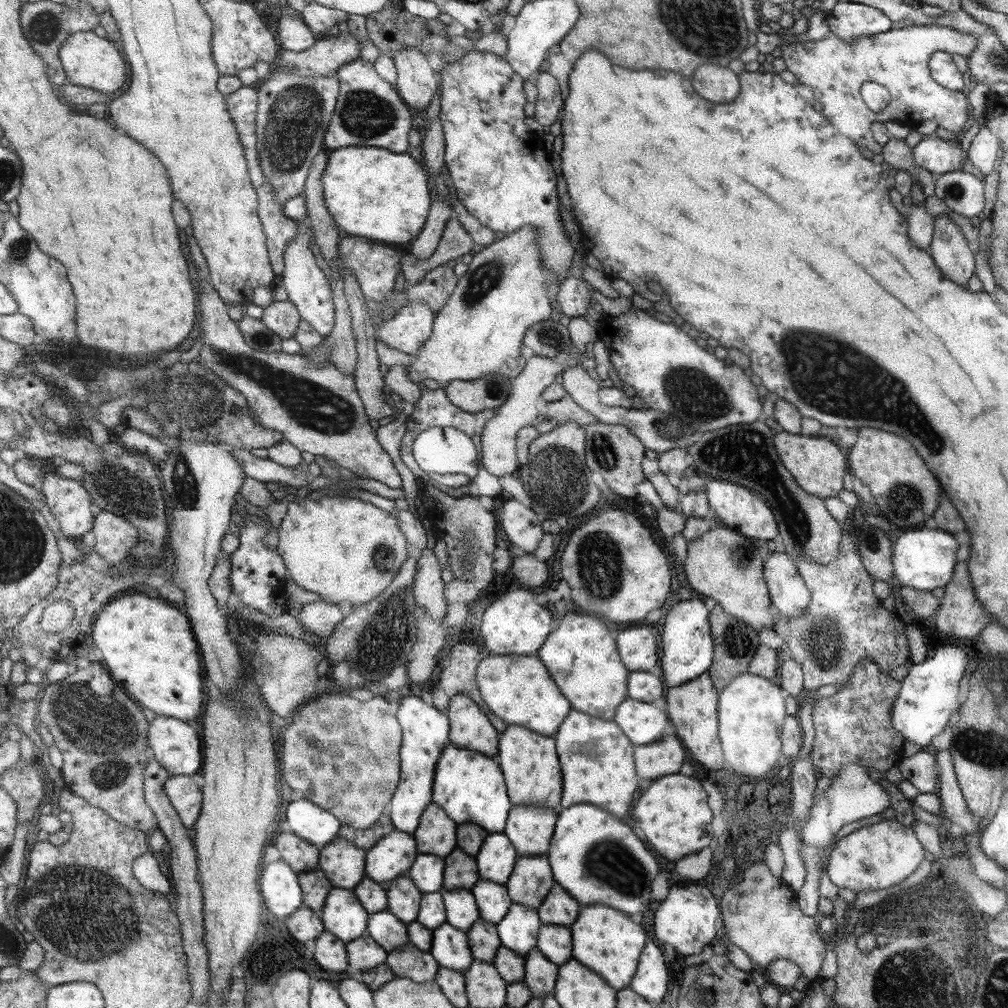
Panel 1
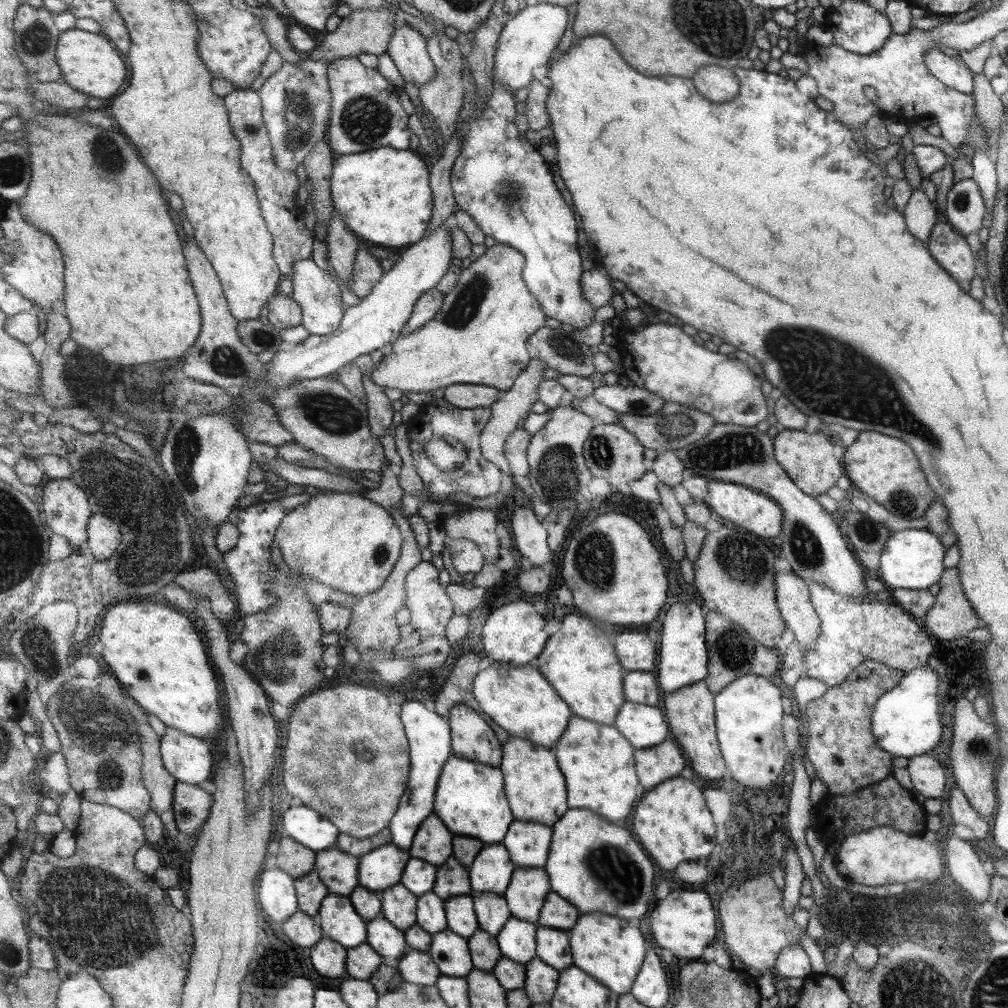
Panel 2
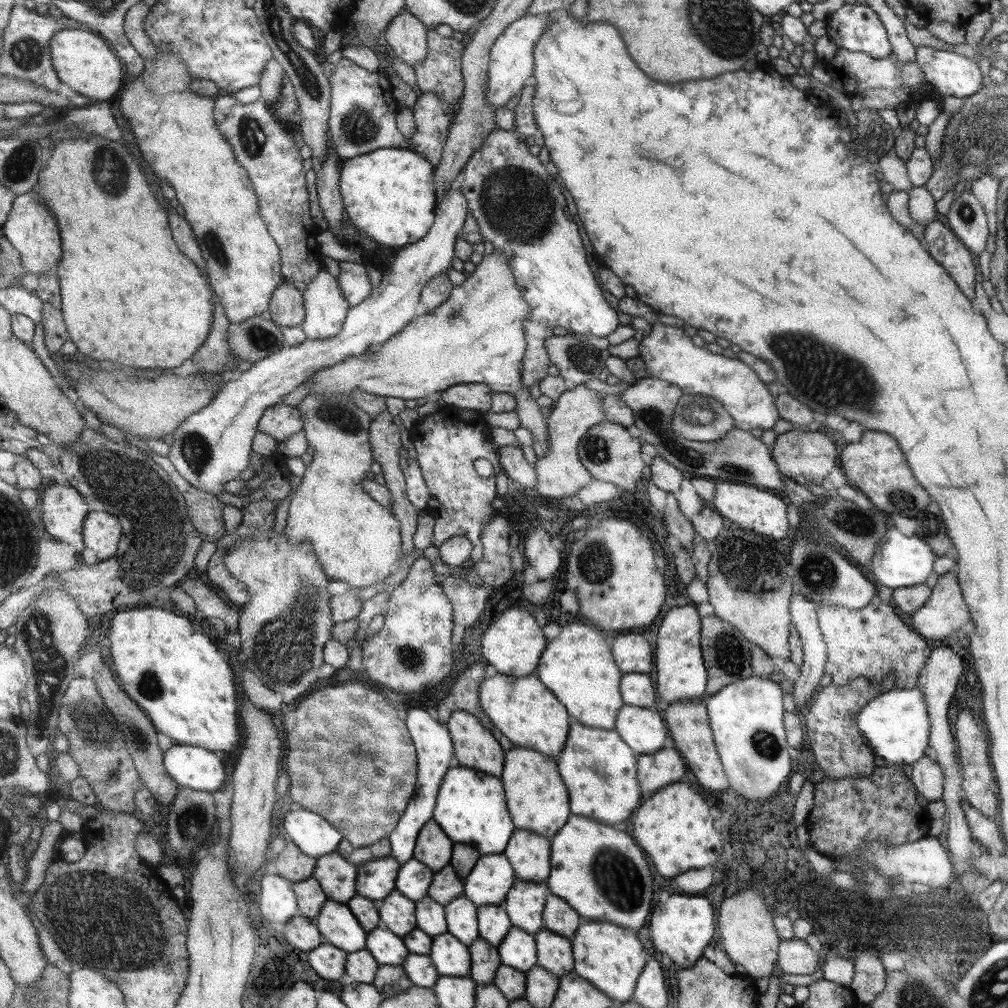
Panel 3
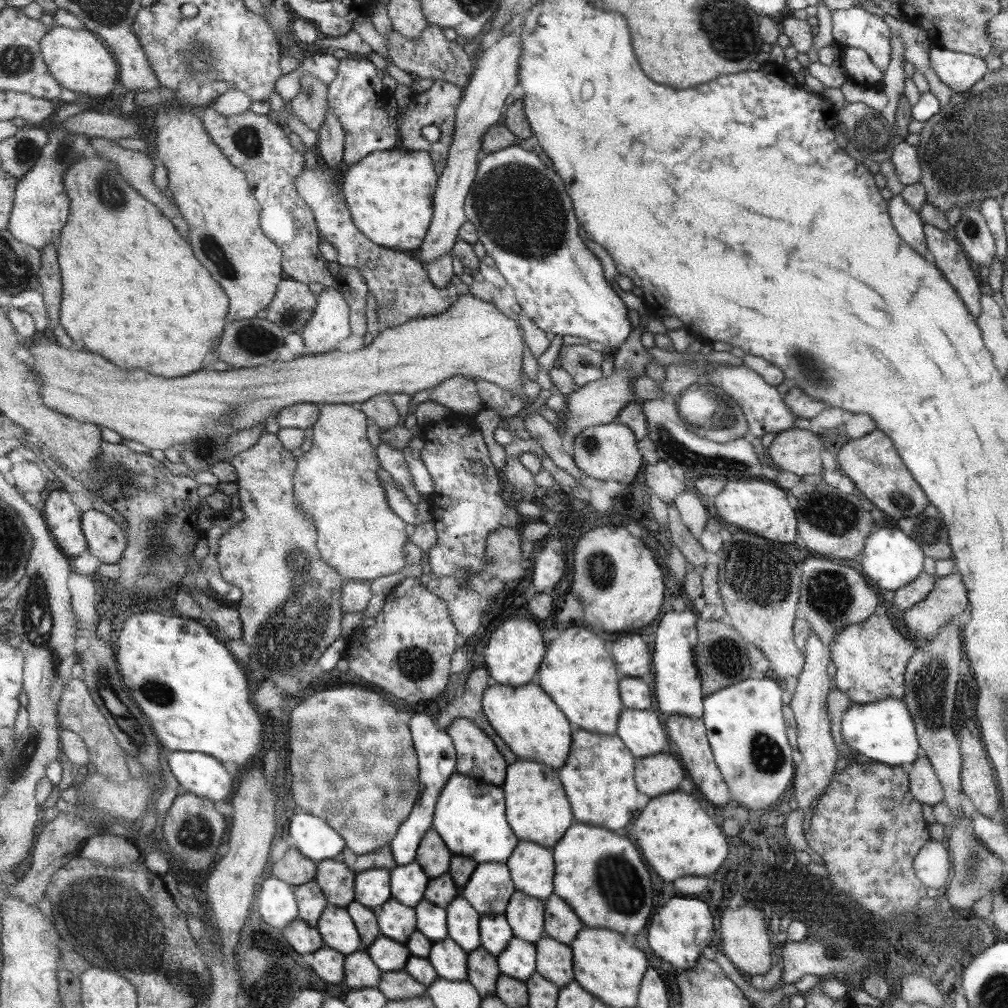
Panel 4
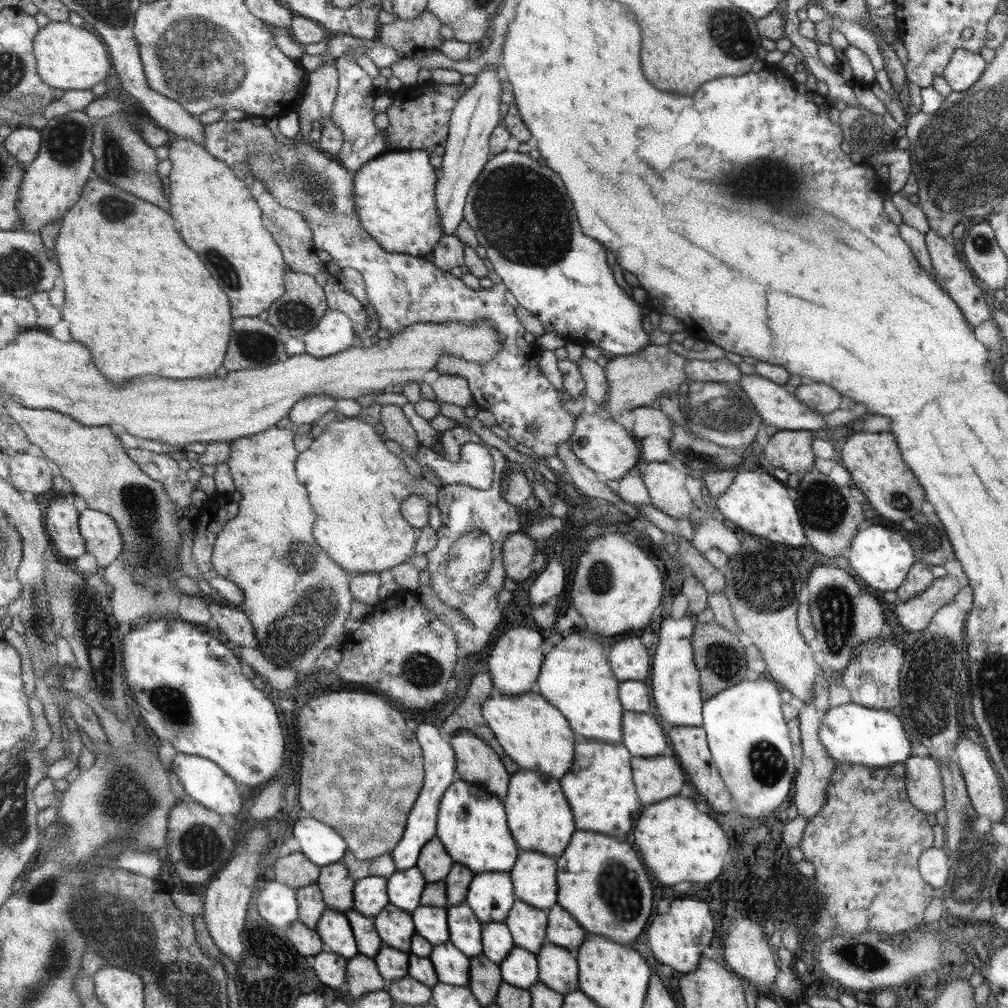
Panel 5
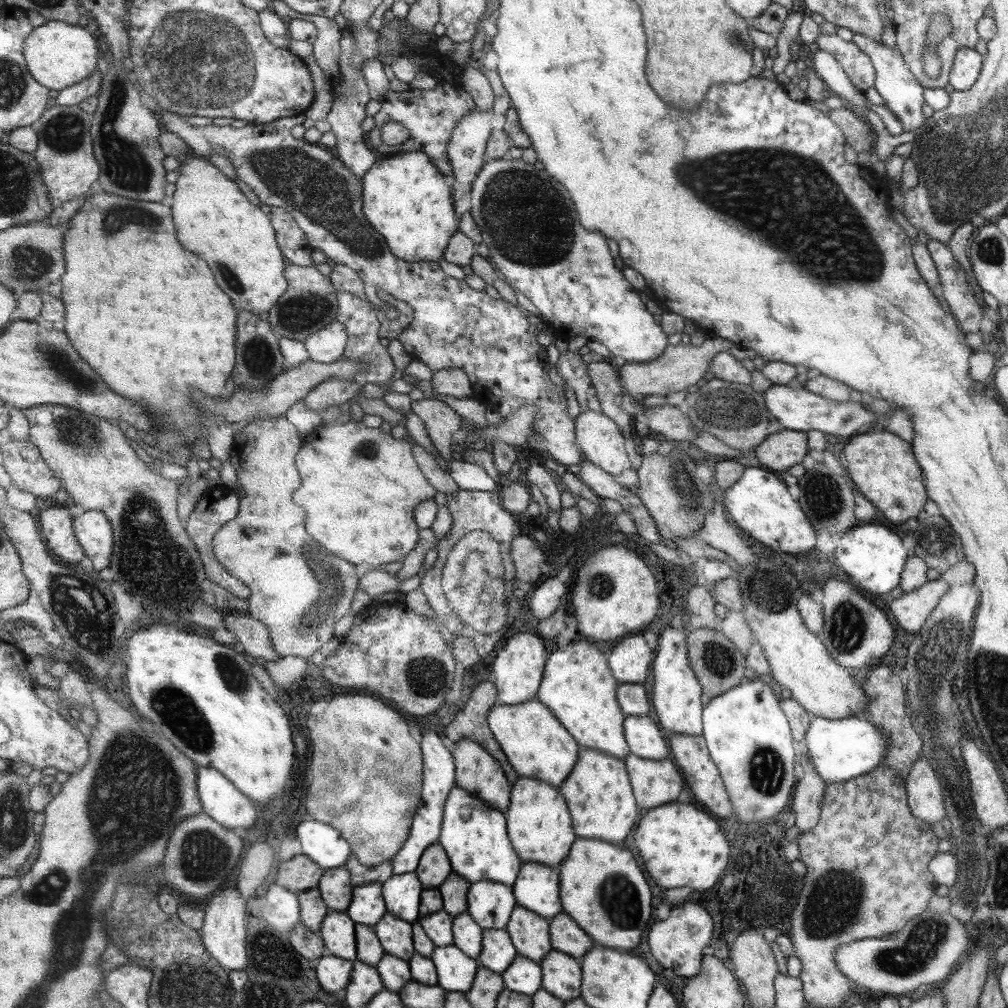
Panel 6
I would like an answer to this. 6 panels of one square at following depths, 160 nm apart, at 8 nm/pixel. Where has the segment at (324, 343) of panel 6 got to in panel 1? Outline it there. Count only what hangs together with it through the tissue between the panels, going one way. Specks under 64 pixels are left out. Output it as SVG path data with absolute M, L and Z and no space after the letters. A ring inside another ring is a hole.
M309 216L303 220L296 221L296 223L298 224L298 233L294 241L287 245L287 252L285 252L286 268L280 276L279 283L286 290L289 296L288 299L302 313L302 318L307 320L319 334L326 338L333 332L336 325L334 290L329 280L327 280L325 272L319 268L319 264L315 260L313 240L316 234Z

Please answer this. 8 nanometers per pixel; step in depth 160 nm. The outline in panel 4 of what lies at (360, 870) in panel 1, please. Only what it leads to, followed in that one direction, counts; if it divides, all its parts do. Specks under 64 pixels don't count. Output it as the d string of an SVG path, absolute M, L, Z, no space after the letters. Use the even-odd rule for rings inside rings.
M325 859L315 879L331 904L345 908L356 900L356 875L341 859Z

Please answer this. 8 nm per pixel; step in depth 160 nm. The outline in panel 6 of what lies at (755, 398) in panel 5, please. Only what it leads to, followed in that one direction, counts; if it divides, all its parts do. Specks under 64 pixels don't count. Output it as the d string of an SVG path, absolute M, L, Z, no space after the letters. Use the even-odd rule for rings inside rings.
M786 385L769 387L763 392L763 401L765 408L770 416L776 418L781 426L787 430L806 433L808 430L818 430L824 434L833 434L833 436L851 436L857 432L866 429L869 424L877 418L877 415L865 410L863 403L852 402L850 400L843 402L829 401L809 392L804 387L791 390Z

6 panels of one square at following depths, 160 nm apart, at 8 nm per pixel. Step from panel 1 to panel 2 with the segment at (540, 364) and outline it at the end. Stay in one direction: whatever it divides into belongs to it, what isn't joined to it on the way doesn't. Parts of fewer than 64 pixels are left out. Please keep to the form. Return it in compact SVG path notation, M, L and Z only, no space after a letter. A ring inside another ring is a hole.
M533 357L521 374L514 380L510 389L502 392L496 403L491 404L491 420L486 424L481 435L483 456L494 464L501 472L510 472L509 463L504 455L504 444L511 432L517 428L517 422L529 414L531 405L538 401L538 384L542 381L542 374L546 364Z

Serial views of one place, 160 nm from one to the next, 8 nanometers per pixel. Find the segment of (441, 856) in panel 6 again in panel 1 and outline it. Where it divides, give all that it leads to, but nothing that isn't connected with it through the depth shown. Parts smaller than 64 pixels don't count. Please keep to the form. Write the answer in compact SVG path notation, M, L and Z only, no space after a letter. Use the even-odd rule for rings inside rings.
M431 803L414 832L419 852L447 858L458 847L458 828L459 825L440 804Z

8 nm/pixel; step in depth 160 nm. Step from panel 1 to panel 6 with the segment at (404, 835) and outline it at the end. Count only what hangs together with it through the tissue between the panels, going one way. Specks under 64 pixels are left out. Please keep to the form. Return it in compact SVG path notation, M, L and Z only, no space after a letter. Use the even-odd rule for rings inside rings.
M375 882L354 888L354 899L347 914L356 923L375 926L388 913L383 886Z

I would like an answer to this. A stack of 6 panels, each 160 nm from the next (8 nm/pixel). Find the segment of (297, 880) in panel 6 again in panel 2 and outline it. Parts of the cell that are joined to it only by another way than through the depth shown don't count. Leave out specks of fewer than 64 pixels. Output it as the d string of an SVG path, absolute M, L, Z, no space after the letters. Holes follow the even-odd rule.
M283 835L276 855L276 866L296 879L316 870L317 851L311 850L294 838Z

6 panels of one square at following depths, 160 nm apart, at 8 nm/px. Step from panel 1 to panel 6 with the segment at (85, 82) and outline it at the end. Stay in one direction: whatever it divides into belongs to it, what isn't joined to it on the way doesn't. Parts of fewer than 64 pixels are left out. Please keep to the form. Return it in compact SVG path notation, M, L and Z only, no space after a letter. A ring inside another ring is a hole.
M45 20L26 41L26 59L35 80L51 90L61 91L89 78L99 68L97 38L84 28L58 20Z

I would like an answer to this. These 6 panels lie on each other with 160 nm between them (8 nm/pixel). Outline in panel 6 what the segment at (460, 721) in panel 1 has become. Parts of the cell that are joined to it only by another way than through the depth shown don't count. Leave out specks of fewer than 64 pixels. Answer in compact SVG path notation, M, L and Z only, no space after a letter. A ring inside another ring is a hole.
M473 740L452 745L452 753L456 760L457 784L505 814L510 803L509 782L499 763Z

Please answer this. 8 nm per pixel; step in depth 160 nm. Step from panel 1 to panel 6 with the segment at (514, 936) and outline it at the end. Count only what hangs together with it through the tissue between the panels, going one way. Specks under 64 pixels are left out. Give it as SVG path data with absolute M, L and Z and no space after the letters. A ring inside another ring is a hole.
M519 954L514 957L515 964L502 972L502 981L507 990L531 997L541 987L541 964Z

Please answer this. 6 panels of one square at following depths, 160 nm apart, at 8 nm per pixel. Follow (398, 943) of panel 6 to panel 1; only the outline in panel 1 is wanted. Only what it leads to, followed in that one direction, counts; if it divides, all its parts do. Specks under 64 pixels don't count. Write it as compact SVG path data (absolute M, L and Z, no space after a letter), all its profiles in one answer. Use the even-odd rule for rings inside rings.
M406 875L386 885L390 898L388 909L407 924L418 920L425 895L411 879Z

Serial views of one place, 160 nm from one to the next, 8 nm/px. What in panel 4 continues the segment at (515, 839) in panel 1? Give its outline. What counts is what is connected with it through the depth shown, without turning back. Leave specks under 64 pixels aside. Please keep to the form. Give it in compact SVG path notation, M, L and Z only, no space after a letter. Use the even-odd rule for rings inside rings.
M518 839L517 846L505 863L516 891L540 901L553 894L554 859L551 849Z

